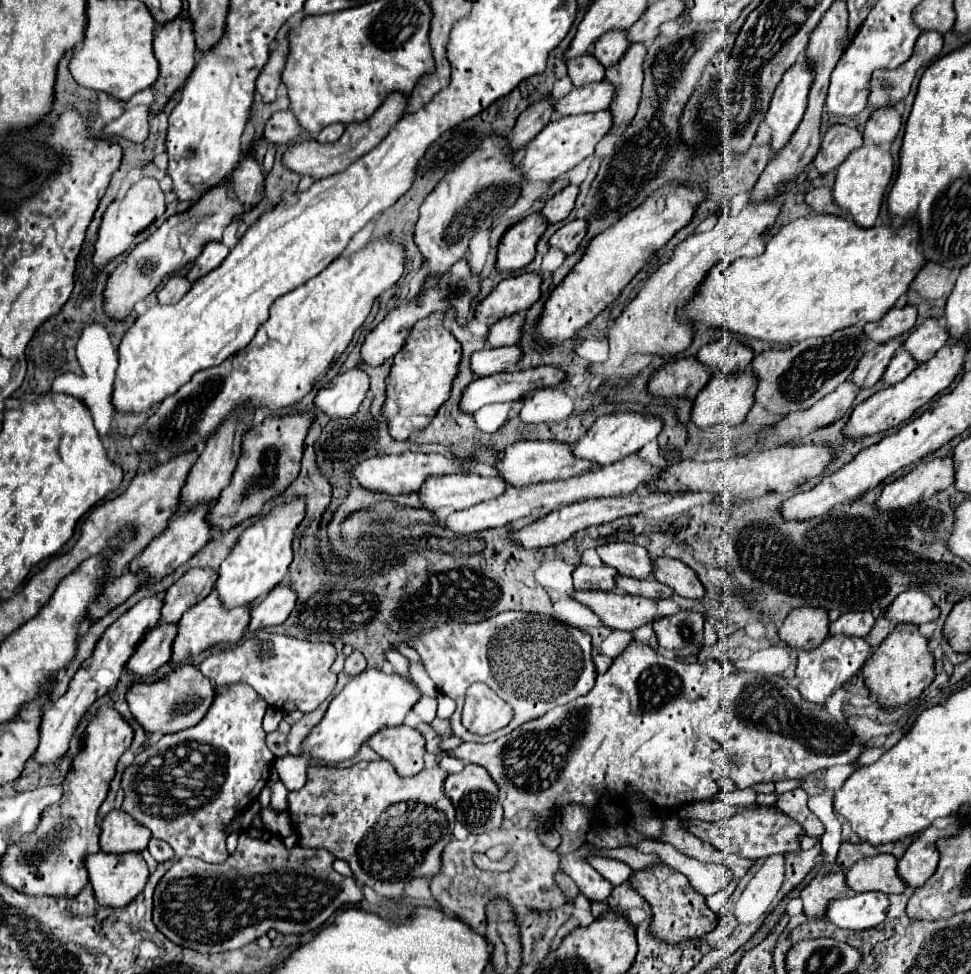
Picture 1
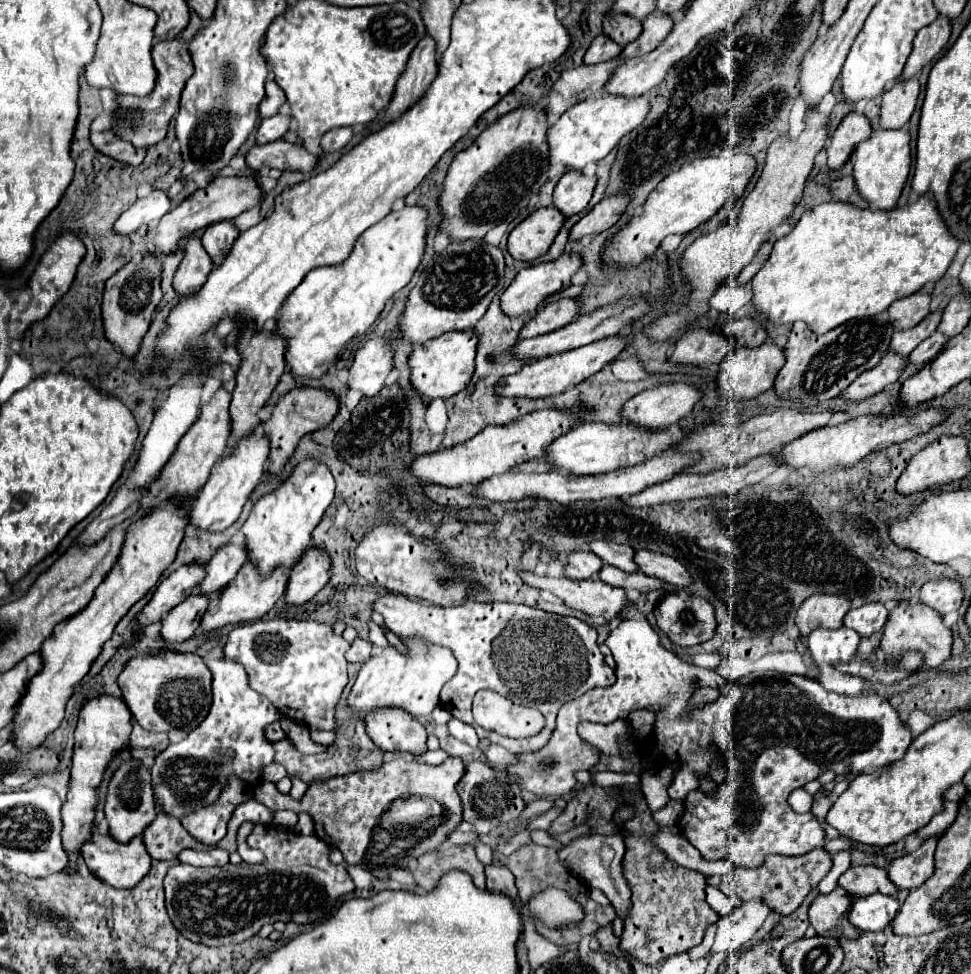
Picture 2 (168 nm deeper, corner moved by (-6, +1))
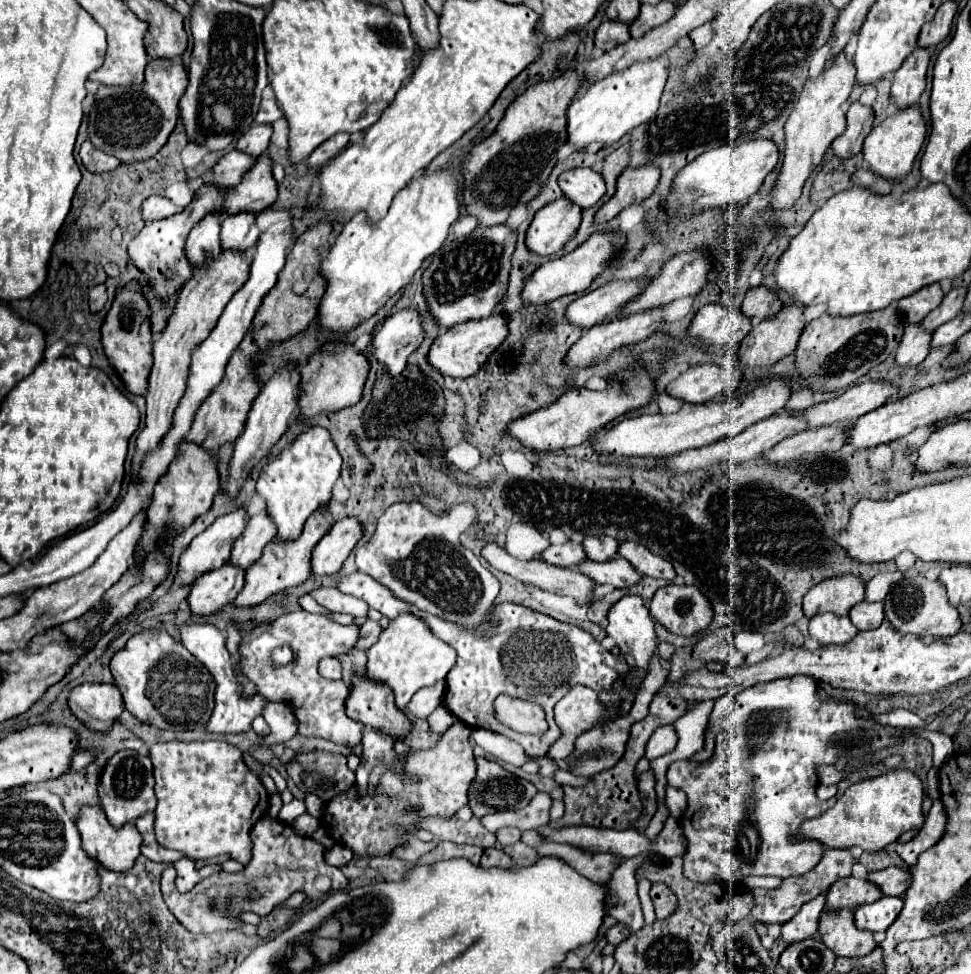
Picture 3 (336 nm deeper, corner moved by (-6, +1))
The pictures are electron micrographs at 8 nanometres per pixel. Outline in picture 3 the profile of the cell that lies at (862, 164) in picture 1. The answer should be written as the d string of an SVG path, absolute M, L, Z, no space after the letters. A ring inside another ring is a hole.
M918 104L906 106L872 128L864 142L864 158L866 162L870 162L870 168L876 174L890 180L902 180L912 170L914 158L922 150L924 140L926 140L926 120L920 112L920 106Z

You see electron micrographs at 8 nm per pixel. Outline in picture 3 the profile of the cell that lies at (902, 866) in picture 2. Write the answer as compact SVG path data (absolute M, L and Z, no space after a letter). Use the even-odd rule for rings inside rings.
M896 866L878 870L878 872L868 872L866 880L880 886L884 896L902 896L906 892L906 888L910 886L908 870L896 868Z

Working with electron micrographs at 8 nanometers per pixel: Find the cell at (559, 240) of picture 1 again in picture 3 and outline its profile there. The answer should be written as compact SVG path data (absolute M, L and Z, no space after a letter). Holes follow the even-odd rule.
M644 164L638 168L626 168L624 174L620 174L620 178L618 178L616 194L598 210L596 222L604 224L604 222L612 220L616 214L620 214L626 206L646 200L654 192L658 180L660 180L658 166Z

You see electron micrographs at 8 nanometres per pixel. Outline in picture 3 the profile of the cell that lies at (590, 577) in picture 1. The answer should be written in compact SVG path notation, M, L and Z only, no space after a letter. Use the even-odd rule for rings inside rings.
M568 540L564 544L550 544L544 552L542 552L542 558L548 562L548 564L554 564L554 566L578 566L586 554L582 550L580 544Z

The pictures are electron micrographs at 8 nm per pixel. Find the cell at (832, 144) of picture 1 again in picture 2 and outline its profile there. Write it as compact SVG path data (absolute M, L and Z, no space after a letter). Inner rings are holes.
M850 112L840 126L836 128L836 132L830 138L830 146L826 148L828 152L828 168L830 170L838 170L852 154L854 146L860 144L862 140L868 140L872 134L870 122L864 114L858 112Z

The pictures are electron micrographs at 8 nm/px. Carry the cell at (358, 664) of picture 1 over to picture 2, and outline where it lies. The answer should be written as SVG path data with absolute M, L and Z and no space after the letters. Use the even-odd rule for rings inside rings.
M356 638L354 644L350 646L350 650L346 652L346 658L348 658L348 662L368 662L368 658L372 656L370 650L372 650L372 644L368 640Z

